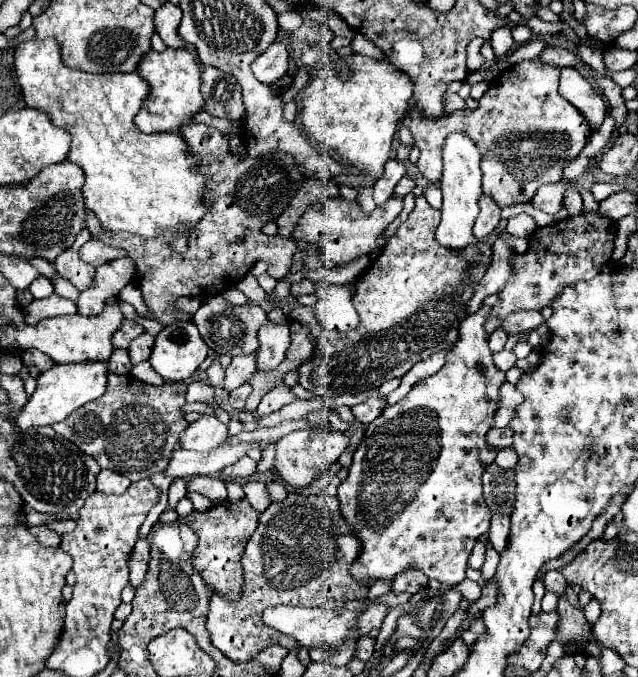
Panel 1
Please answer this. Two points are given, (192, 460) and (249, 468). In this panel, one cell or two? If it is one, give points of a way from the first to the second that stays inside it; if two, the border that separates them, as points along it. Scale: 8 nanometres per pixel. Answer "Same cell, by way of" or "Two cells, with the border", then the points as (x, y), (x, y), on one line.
Two cells, with the border (219, 476), (220, 472), (225, 467), (228, 467), (229, 465), (236, 463), (241, 457), (244, 457), (246, 454)

